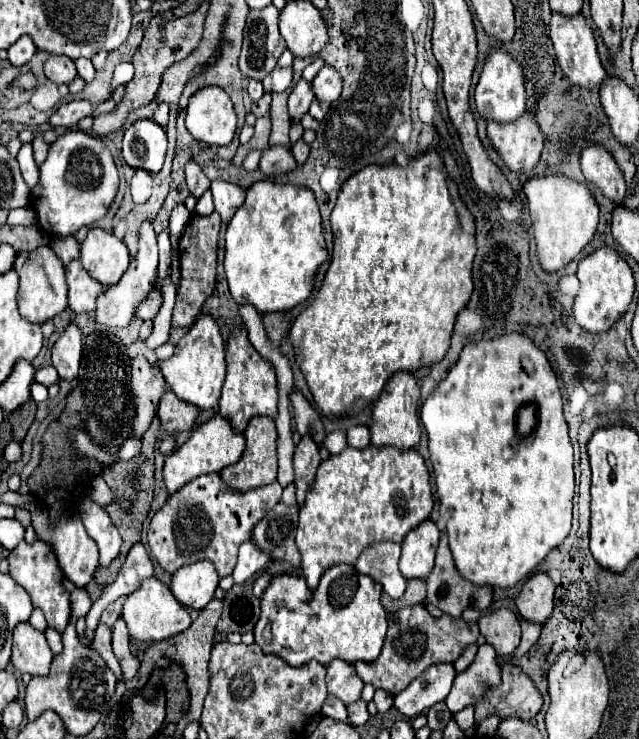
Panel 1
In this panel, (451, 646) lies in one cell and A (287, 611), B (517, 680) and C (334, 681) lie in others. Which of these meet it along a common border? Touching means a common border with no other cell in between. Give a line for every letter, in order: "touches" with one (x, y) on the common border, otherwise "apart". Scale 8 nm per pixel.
A: touches (381, 647)
B: apart
C: touches (358, 674)

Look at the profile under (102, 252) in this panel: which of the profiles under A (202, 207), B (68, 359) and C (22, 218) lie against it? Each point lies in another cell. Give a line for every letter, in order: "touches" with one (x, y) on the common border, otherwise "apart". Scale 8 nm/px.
A: apart
B: apart
C: apart

